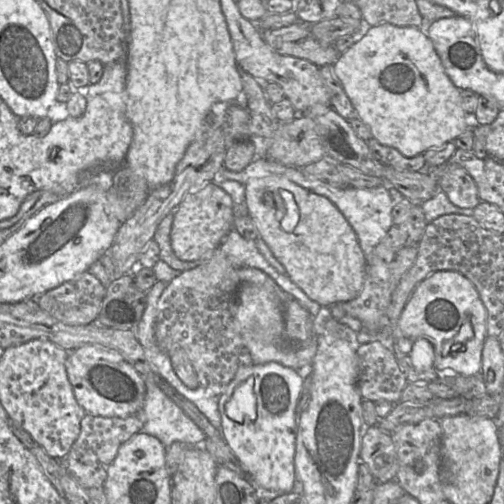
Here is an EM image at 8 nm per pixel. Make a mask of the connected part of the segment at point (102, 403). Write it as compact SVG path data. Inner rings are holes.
M95 344L82 345L68 352L65 362L67 376L75 399L86 414L126 418L142 409L145 382L120 353Z

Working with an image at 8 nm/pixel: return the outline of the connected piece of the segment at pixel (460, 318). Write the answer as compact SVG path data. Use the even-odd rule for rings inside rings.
M440 270L424 279L407 301L398 321L405 338L413 342L428 340L434 347L433 367L438 370L450 369L462 376L481 374L482 350L487 337L487 310L475 285L463 274L454 270Z

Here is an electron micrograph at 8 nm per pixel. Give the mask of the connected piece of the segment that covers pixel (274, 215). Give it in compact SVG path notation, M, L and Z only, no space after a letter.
M267 175L248 181L245 202L260 238L285 267L286 275L311 300L330 308L359 295L364 284L367 259L355 231L328 198L283 176Z

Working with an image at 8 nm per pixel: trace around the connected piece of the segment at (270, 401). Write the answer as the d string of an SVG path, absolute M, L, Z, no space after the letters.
M270 361L250 364L236 373L219 396L222 437L259 490L259 500L272 500L293 492L296 481L296 408L303 390L298 371Z

